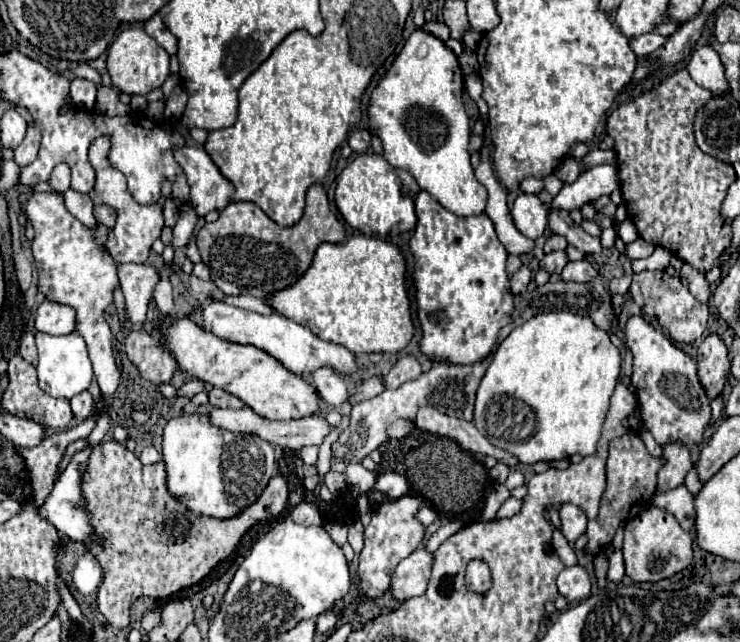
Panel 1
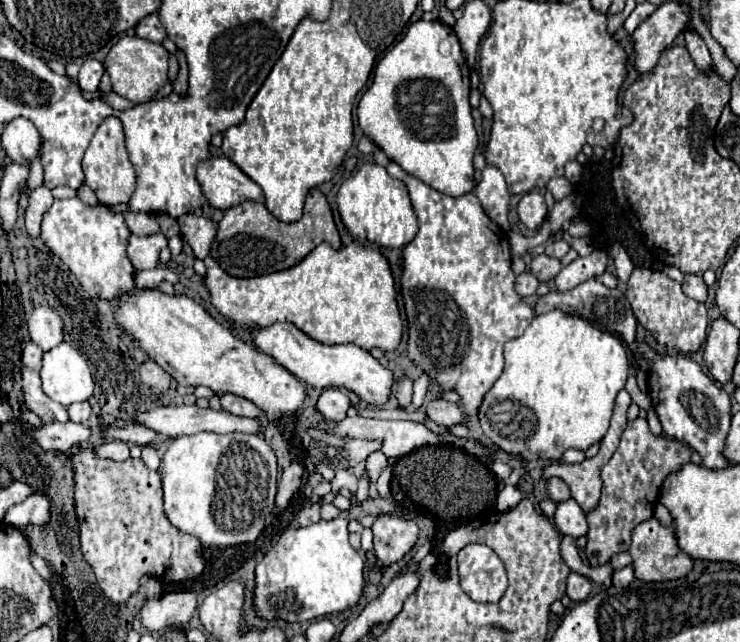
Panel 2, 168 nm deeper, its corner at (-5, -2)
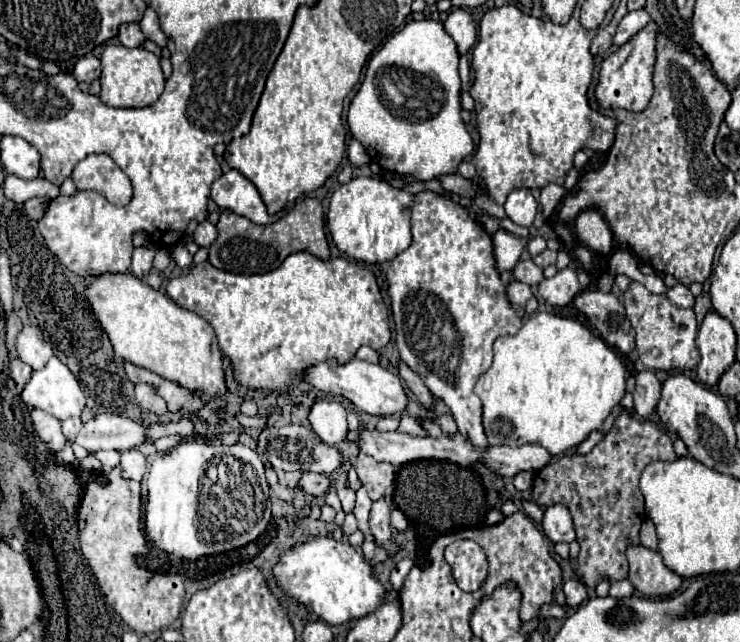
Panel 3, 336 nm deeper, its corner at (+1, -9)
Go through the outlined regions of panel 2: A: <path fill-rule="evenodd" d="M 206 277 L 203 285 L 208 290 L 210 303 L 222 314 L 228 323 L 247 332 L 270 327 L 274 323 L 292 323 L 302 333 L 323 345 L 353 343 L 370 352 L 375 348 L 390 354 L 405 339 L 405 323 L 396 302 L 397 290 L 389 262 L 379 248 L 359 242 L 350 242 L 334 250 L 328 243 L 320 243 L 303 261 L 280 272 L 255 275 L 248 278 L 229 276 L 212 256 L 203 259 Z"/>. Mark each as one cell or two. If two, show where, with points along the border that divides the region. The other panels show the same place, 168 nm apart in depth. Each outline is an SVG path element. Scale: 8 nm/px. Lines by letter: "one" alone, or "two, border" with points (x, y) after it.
A: one

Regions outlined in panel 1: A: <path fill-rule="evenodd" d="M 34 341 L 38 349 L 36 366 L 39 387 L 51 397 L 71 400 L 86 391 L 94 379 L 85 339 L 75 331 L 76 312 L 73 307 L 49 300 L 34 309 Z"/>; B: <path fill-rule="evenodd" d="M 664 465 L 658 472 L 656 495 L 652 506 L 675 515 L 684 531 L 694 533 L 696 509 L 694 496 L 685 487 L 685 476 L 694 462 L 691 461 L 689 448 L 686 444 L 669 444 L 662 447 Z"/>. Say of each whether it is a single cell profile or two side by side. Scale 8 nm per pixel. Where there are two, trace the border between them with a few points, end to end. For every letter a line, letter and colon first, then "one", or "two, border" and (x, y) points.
A: two, border (36, 331), (39, 330), (55, 335), (74, 331)
B: two, border (683, 486), (676, 486), (656, 492)

